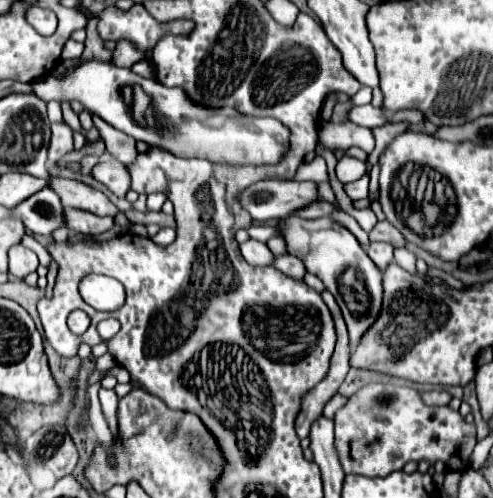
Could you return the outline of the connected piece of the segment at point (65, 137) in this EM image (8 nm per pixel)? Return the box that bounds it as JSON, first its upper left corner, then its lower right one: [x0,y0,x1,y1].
[48,120,74,162]

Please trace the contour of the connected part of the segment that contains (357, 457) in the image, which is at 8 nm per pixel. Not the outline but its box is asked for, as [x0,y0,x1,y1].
[334,384,476,476]

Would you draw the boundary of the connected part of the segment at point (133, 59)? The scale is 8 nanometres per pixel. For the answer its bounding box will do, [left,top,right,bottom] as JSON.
[110,40,146,68]

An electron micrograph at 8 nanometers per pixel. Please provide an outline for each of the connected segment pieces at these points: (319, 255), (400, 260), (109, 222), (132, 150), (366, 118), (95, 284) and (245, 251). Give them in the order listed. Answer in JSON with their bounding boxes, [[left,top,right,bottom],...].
[[278,216,382,346],[394,248,416,274],[66,208,114,236],[92,114,138,166],[348,104,388,128],[80,274,124,312],[240,240,274,266]]

